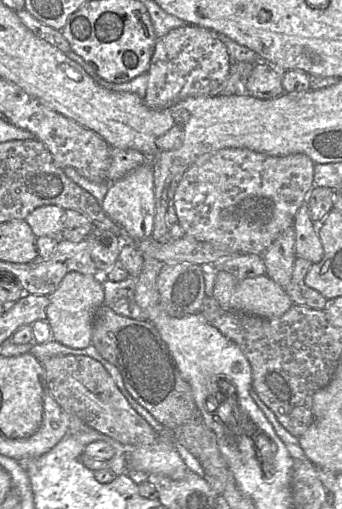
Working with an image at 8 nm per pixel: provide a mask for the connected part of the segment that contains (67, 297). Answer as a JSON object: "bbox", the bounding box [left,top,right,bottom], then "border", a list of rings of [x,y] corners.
{"bbox":[46,272,104,349],"border":[[[70,272],[60,285],[49,295],[46,320],[52,331],[52,339],[75,349],[83,349],[92,344],[92,322],[96,310],[104,304],[104,289],[101,277]]]}

